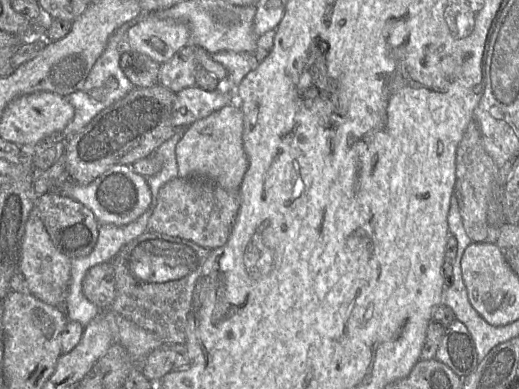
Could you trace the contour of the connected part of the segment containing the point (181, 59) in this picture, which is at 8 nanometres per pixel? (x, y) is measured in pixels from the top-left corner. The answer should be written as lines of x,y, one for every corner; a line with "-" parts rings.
189,43
160,65
160,85
175,93
195,86
195,71
198,67
195,47

